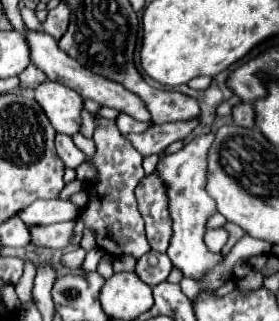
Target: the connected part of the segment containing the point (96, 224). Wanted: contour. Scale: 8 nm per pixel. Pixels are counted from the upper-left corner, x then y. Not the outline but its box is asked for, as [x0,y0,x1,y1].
[77,113,149,259]

